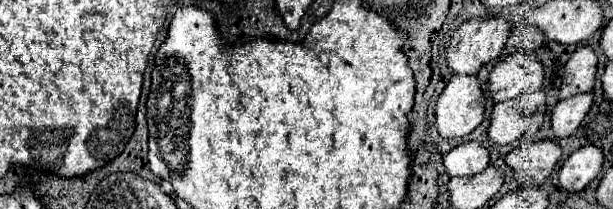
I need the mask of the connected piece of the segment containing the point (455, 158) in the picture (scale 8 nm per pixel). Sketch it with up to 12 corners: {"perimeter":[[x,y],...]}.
{"perimeter":[[462,142],[444,156],[446,172],[472,176],[490,164],[478,142]]}

